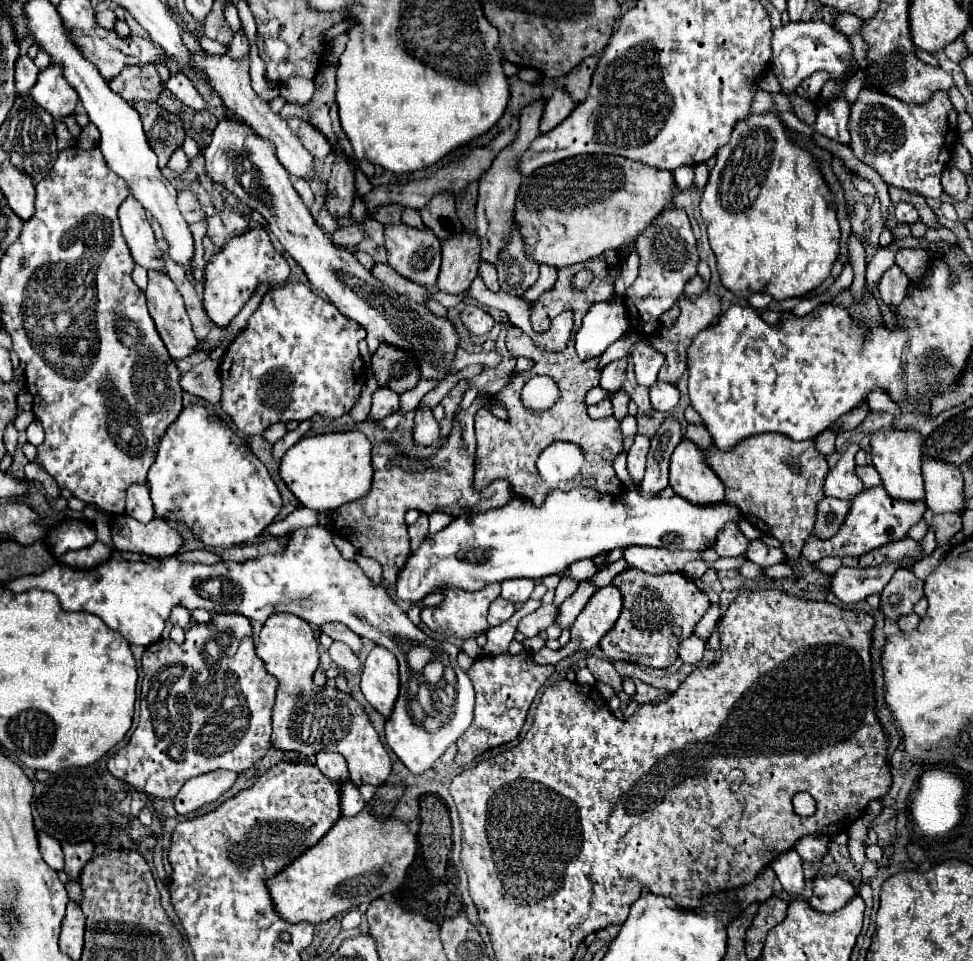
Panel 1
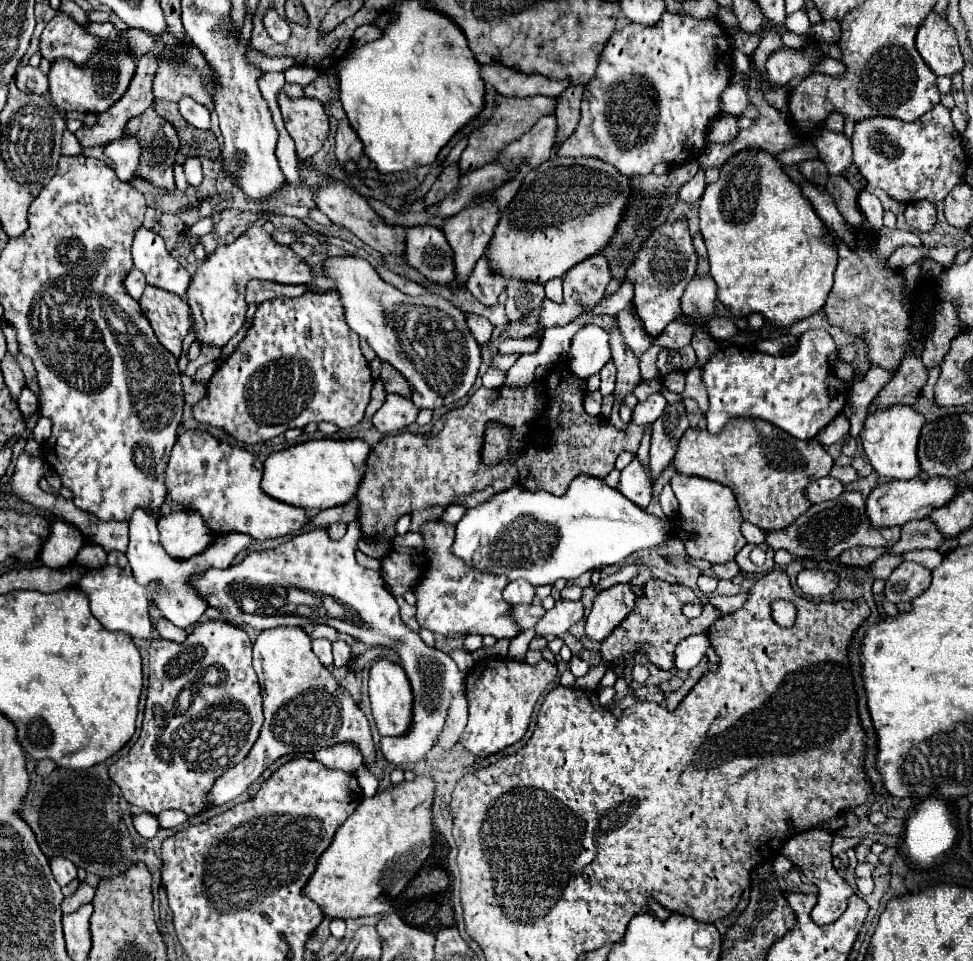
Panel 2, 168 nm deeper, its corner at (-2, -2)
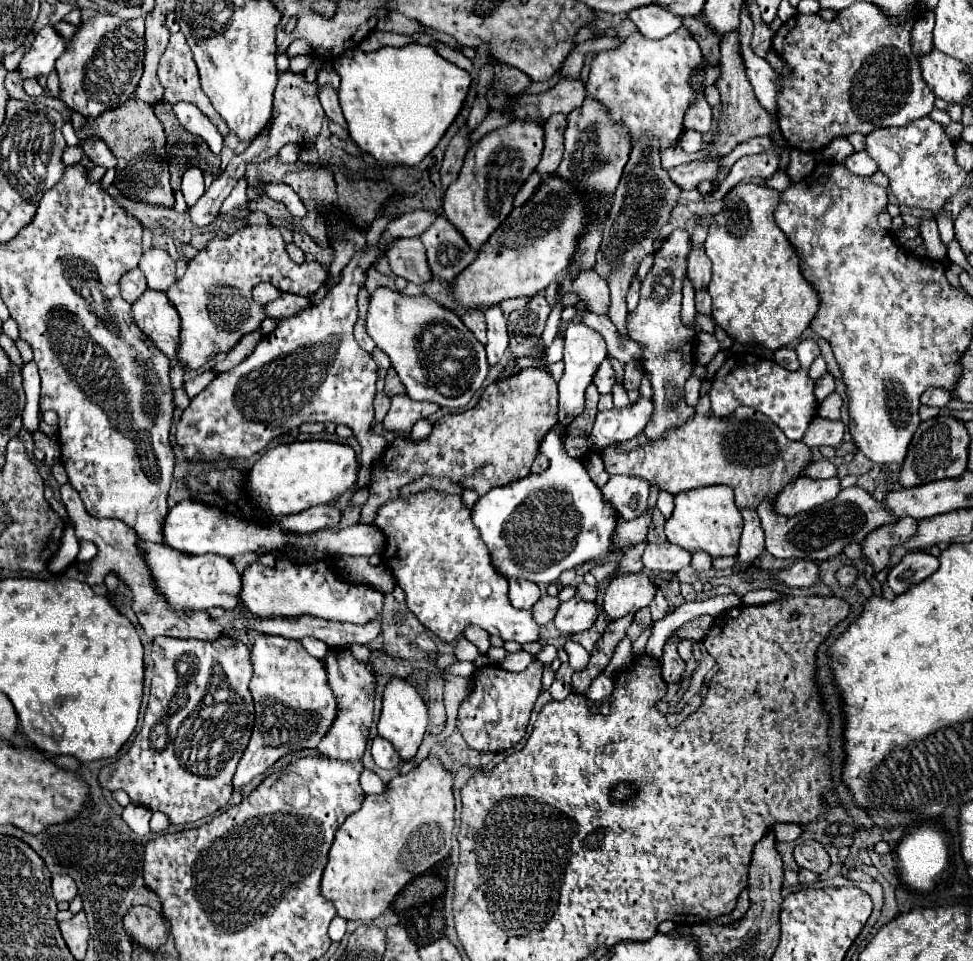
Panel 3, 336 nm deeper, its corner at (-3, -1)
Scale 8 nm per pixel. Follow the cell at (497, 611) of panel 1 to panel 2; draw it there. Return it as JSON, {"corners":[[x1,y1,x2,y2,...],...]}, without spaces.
{"corners":[[518,604,518,606,512,606,512,620,520,626,520,630,528,630,528,628,532,628,540,618,542,618,542,614,544,614,544,608,538,604,526,604,526,606,522,606,522,604]]}

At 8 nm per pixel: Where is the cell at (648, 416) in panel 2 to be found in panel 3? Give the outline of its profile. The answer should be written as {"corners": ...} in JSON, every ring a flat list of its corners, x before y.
{"corners":[[639,399,637,403,623,407,623,409,609,409,597,413,597,421,593,425,593,431,589,435,589,449,591,451,601,451,601,447,609,443,621,443,637,437,649,417,653,413,653,403,651,399]]}

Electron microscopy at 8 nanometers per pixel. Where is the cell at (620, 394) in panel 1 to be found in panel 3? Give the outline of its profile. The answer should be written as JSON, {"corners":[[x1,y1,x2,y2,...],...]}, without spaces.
{"corners":[[637,139,637,143,631,149,631,157,625,165,623,177,619,181,613,207,609,211,605,229,603,229,603,243,597,253,595,271,609,283,611,289,611,307,609,317,615,323,615,327,625,333,625,293,629,289,629,283,639,267,639,261,649,255,655,247,659,229,669,221,671,209,677,205,677,197,681,189,669,179,667,171,661,167,661,147,657,147,657,139]]}

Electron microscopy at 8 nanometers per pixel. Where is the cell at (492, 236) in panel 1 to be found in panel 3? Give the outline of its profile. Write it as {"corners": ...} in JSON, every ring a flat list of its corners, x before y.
{"corners":[[489,307,483,309,485,317,487,317,487,363,489,367,497,365,501,361,501,357,505,355,507,343,509,343,509,335,507,335,507,327,505,327,505,319,499,307]]}

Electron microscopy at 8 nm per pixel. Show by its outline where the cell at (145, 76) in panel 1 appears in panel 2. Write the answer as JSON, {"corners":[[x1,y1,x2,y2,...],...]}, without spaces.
{"corners":[[166,62,157,69,152,92,154,92,154,100,174,100,174,102,178,102,182,96,188,94,196,102,204,104,210,112,214,110,214,100,202,88,198,74,192,76,176,74,176,71]]}

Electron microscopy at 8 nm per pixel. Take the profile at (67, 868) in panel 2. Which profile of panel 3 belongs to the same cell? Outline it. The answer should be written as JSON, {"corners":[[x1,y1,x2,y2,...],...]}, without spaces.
{"corners":[[55,875,51,879,51,893,53,893,55,901,71,903,77,895,77,885,73,883,73,879,69,875]]}

